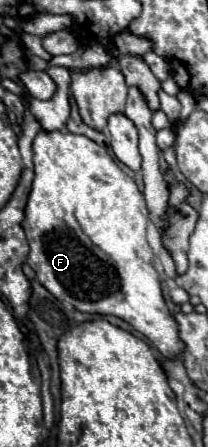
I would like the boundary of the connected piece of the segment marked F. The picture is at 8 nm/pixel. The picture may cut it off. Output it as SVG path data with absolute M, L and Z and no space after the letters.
M41 130L33 140L33 164L35 178L27 198L23 230L31 248L27 264L35 270L37 280L57 300L69 302L81 312L123 318L137 332L147 336L165 358L177 358L183 350L183 342L177 336L177 322L169 314L161 294L159 274L153 266L153 252L145 238L149 210L133 178L113 162L105 148L87 136L77 136L67 130Z

